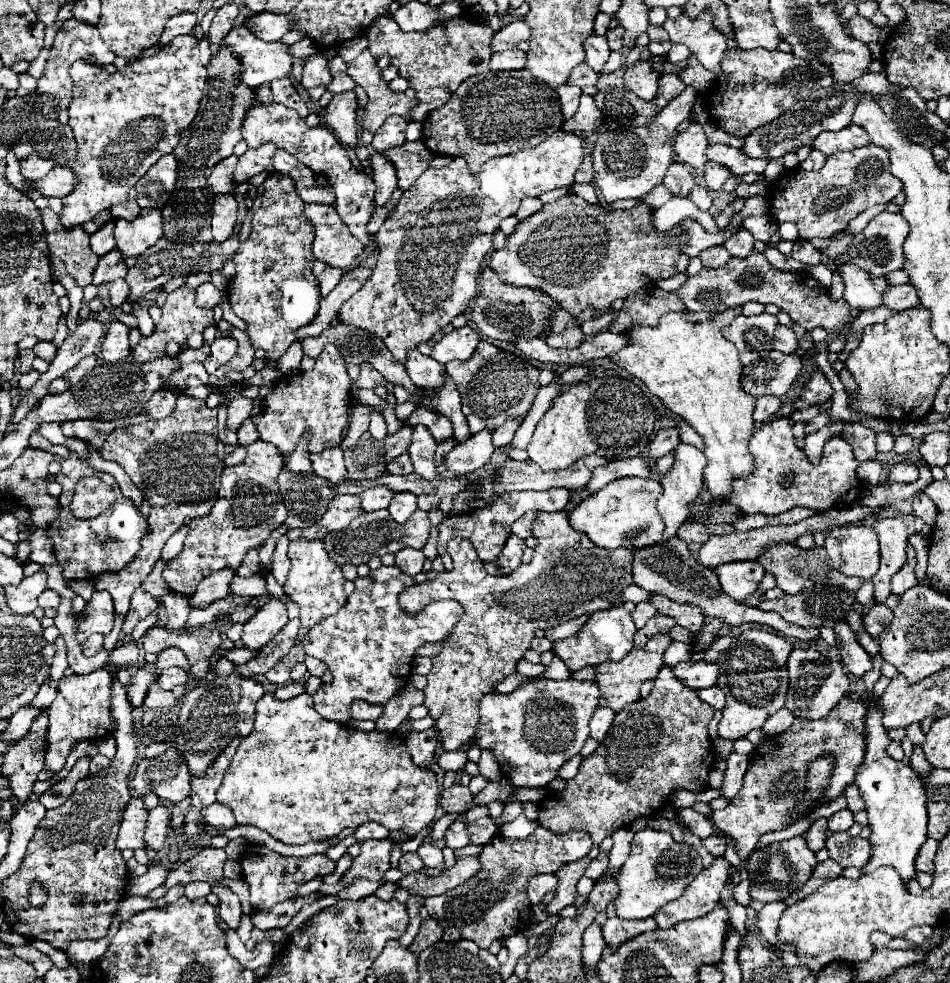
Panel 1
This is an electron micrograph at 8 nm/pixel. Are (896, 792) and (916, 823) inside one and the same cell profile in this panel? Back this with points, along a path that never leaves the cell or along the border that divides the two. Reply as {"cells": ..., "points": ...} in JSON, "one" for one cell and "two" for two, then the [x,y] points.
{"cells":"one","points":[[910,808]]}

